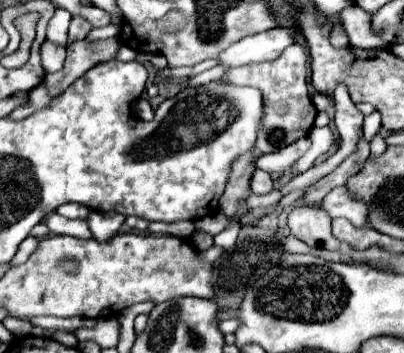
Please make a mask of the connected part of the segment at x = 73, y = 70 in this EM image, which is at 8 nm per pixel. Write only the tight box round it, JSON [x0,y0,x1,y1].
[44,37,122,97]

